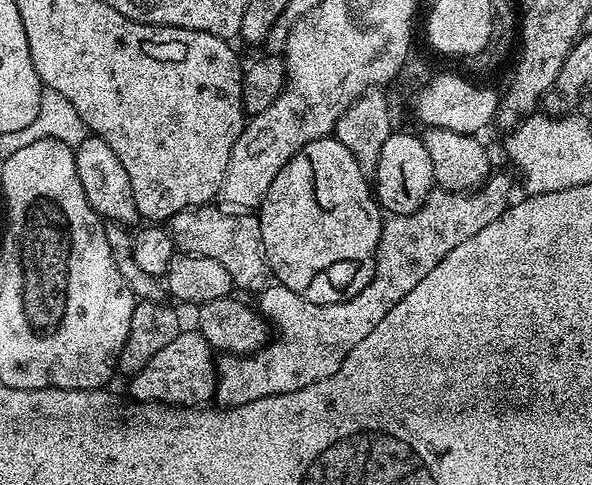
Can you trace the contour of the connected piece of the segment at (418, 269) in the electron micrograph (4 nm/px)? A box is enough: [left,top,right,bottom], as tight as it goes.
[216,174,510,409]

